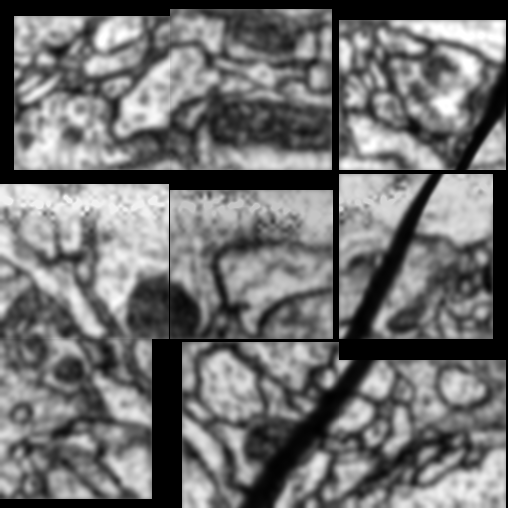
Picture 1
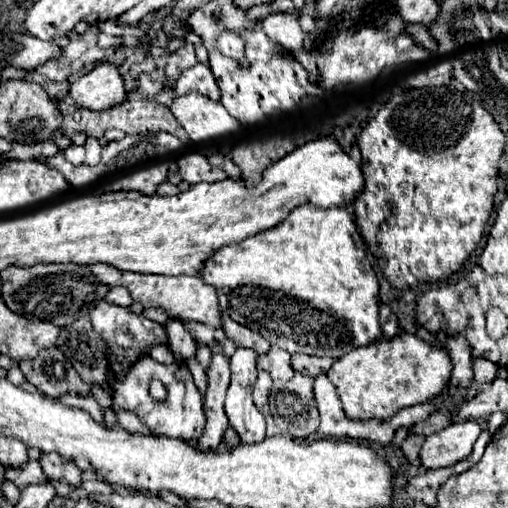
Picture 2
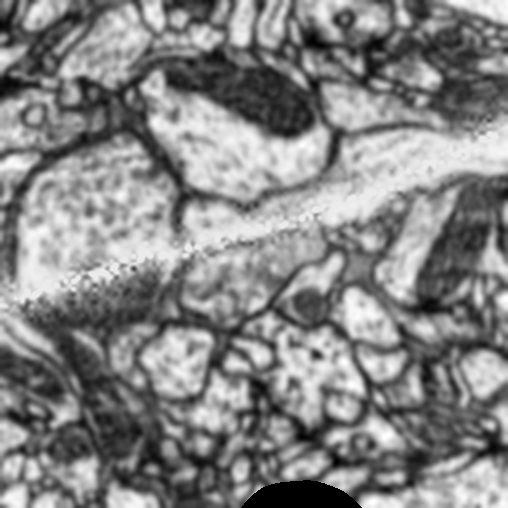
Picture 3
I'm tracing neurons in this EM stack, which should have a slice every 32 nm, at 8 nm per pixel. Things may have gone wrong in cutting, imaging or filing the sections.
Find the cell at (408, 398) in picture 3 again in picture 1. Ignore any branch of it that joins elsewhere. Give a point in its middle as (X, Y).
(374, 435)

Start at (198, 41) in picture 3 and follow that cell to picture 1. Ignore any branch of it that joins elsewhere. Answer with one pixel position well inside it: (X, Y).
(260, 72)

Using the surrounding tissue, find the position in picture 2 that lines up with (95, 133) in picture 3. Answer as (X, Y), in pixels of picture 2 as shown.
(431, 290)

